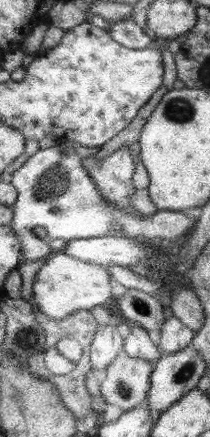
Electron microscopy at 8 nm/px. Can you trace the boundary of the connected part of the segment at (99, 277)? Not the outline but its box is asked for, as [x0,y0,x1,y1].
[31,251,113,319]

